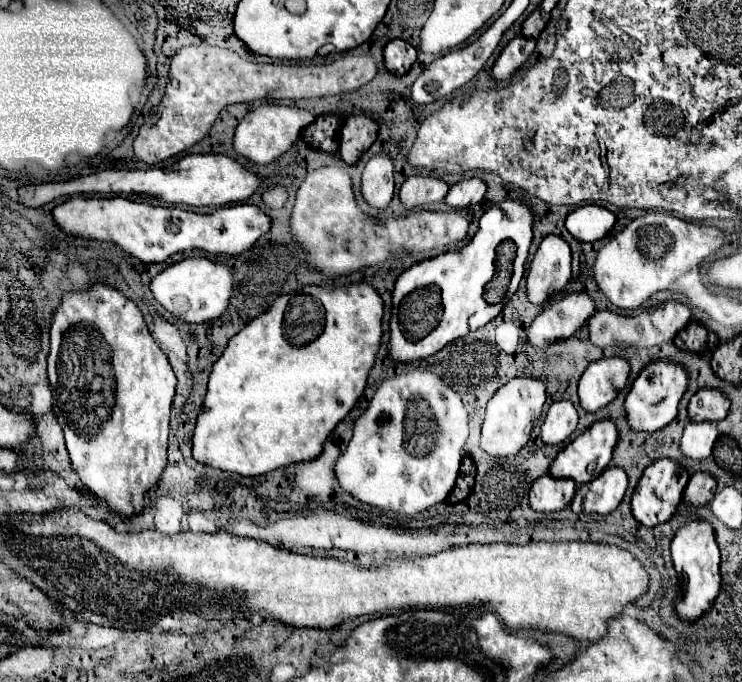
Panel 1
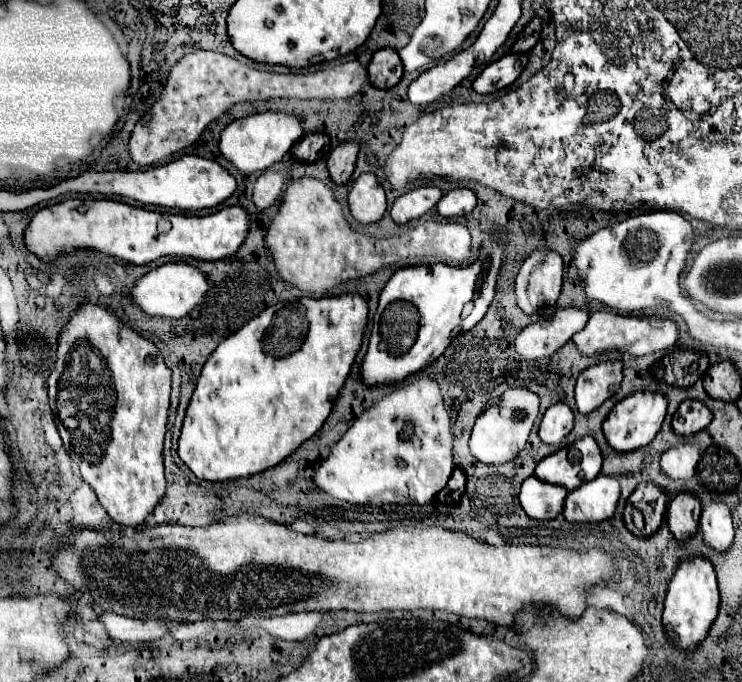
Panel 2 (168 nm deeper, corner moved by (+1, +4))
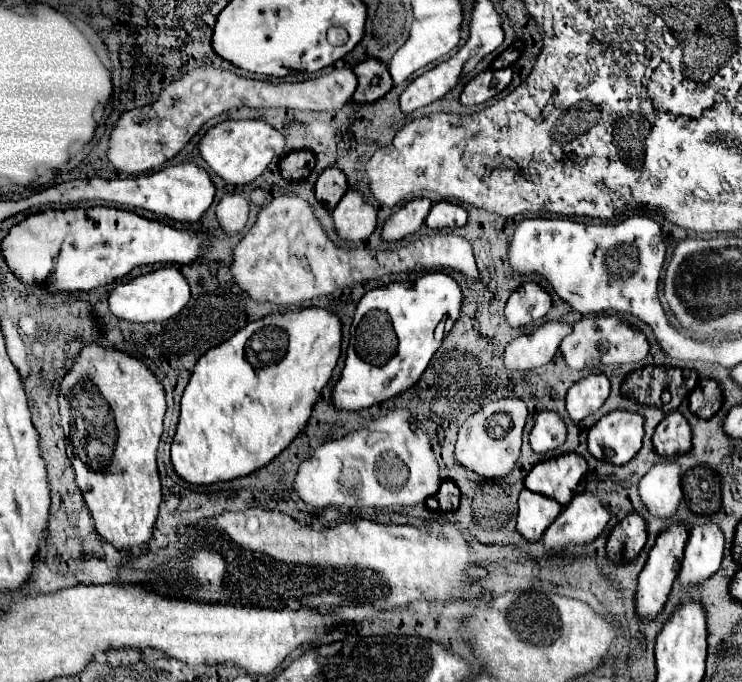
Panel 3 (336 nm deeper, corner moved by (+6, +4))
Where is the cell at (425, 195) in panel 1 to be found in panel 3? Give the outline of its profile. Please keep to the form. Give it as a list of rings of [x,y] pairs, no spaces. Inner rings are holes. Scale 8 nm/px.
[[[416,198],[408,204],[404,204],[382,226],[382,240],[396,242],[396,240],[402,240],[402,238],[418,232],[430,212],[430,206],[432,206],[432,202],[428,198]]]

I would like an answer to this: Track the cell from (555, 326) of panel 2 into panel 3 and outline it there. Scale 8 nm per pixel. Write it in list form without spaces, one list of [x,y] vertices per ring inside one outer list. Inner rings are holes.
[[[546,322],[534,332],[518,336],[504,350],[504,366],[518,372],[546,366],[554,358],[562,338],[566,338],[570,332],[570,324]]]

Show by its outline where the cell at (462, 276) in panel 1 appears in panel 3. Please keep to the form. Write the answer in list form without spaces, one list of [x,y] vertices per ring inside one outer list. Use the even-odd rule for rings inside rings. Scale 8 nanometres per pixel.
[[[442,272],[424,274],[416,282],[394,282],[366,292],[356,306],[346,364],[340,380],[332,388],[332,402],[340,410],[354,412],[412,388],[440,346],[434,340],[434,328],[448,316],[446,326],[450,332],[460,316],[460,302],[462,292],[458,284]]]

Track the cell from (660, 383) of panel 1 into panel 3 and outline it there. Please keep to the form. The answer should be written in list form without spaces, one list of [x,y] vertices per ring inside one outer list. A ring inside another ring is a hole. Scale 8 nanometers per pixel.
[[[616,410],[602,416],[588,432],[588,452],[602,462],[622,466],[642,446],[644,418],[634,412]]]

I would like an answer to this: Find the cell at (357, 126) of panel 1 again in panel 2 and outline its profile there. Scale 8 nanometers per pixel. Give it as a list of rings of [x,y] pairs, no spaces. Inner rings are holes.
[[[343,142],[337,148],[333,148],[333,152],[327,158],[327,168],[337,184],[345,184],[351,178],[357,154],[359,154],[357,142]]]

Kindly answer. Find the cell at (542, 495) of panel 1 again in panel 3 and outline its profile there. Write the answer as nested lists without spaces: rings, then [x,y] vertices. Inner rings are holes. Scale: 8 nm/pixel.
[[[526,488],[520,492],[518,504],[520,508],[518,508],[516,530],[528,542],[538,542],[546,532],[546,528],[554,522],[554,518],[562,510],[562,506],[556,500],[550,500]]]

